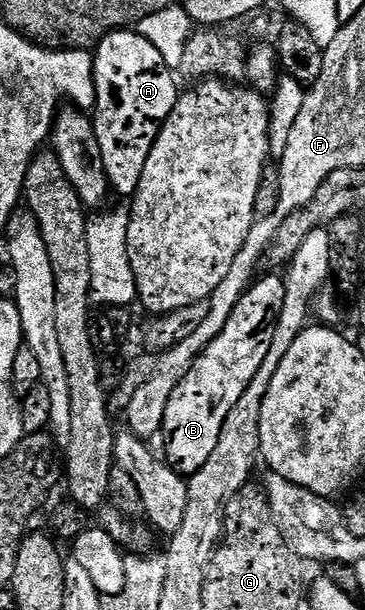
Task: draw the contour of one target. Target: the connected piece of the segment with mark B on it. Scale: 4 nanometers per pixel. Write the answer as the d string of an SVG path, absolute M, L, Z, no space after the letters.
M271 273L275 275L267 275L256 278L248 287L246 293L241 297L241 301L237 301L237 309L233 309L233 313L229 317L229 321L225 321L225 329L221 329L221 333L217 333L217 337L211 342L211 344L203 350L193 361L192 367L189 369L189 373L184 377L176 387L176 391L169 399L168 407L164 409L164 421L161 432L161 440L163 439L163 447L167 450L165 454L165 461L178 475L184 477L190 477L197 473L197 469L201 469L201 465L205 465L205 461L209 461L209 457L213 453L213 449L217 449L217 441L221 437L221 429L225 425L225 417L229 417L229 409L233 409L233 405L237 405L237 401L241 401L241 393L245 393L245 389L249 389L249 385L253 381L253 377L257 377L257 369L261 369L261 361L265 361L265 357L269 353L269 345L273 341L275 336L275 326L277 321L281 317L281 309L285 305L285 279L282 274Z

